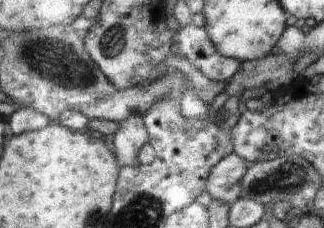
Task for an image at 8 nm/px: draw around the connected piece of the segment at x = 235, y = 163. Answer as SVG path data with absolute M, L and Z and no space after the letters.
M231 152L207 173L202 191L205 191L212 200L231 207L241 196L241 179L245 175L247 166L246 160Z

